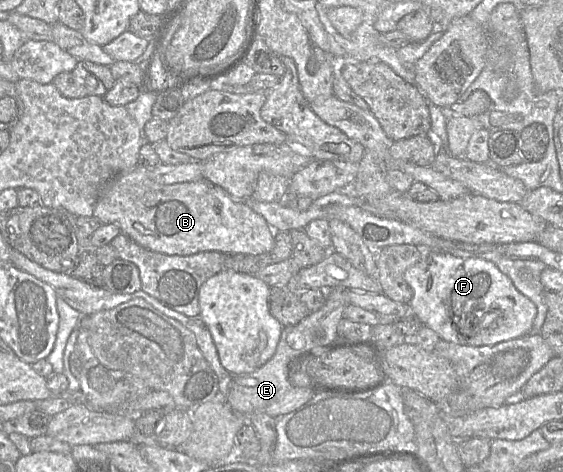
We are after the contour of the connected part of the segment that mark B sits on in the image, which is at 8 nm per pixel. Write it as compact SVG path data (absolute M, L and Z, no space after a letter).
M141 166L114 177L103 186L93 216L102 224L118 225L121 233L145 249L166 255L188 256L206 251L260 255L275 246L275 231L245 200L232 198L223 188L205 178L160 184L149 177L147 168Z

